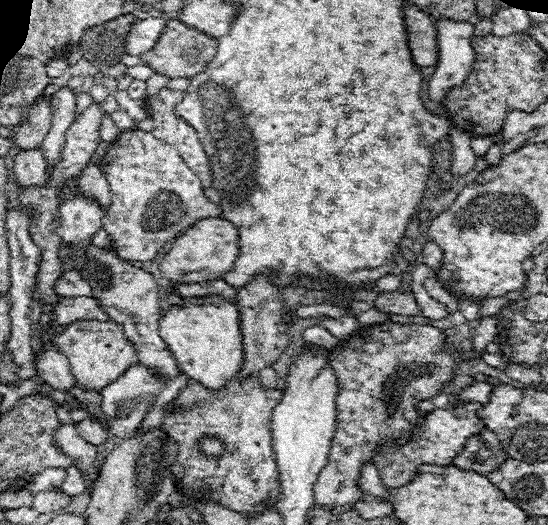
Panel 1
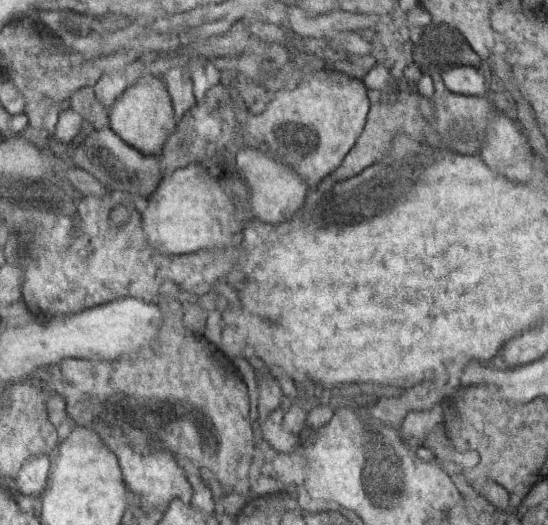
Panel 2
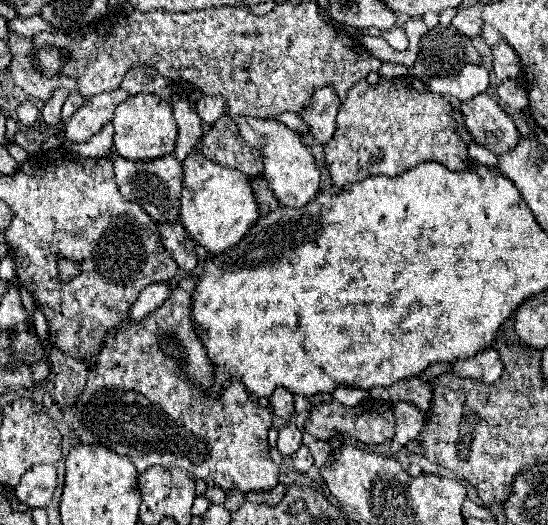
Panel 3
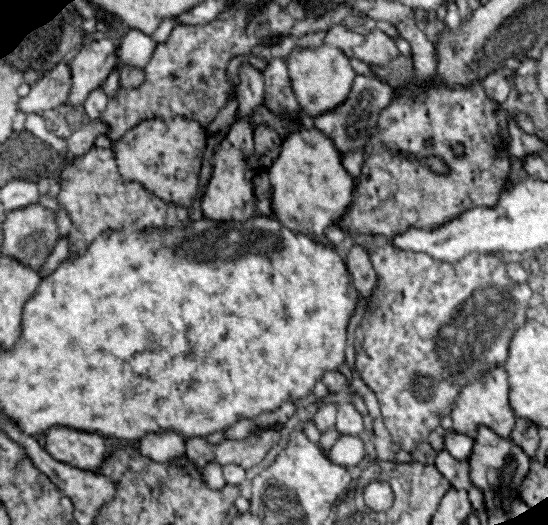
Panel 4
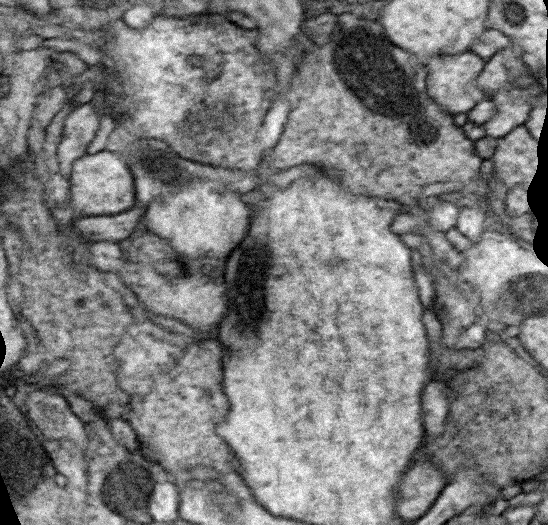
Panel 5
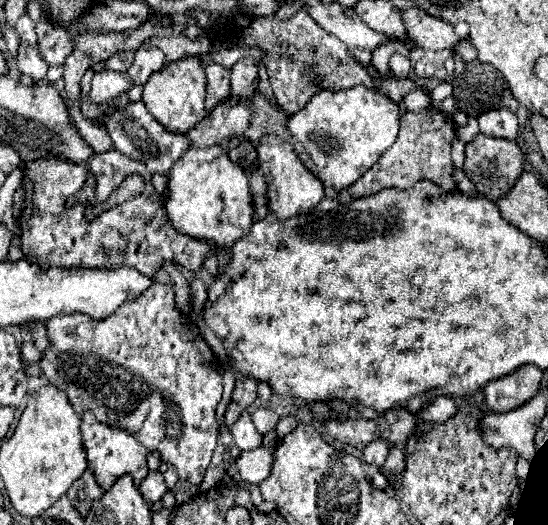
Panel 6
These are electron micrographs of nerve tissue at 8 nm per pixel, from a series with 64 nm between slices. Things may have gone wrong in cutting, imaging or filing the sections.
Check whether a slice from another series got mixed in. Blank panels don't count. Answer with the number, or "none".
none

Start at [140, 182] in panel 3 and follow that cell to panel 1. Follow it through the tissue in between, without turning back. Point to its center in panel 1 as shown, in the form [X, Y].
[125, 402]

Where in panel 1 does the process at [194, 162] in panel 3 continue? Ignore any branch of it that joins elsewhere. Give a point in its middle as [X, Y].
[206, 334]

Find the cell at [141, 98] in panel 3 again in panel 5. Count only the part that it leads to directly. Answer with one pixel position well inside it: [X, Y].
[102, 184]

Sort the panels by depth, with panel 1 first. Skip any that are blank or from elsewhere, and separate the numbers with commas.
1, 2, 6, 4, 5, 3

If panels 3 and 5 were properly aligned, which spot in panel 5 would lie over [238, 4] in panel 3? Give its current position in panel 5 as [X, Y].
[17, 312]

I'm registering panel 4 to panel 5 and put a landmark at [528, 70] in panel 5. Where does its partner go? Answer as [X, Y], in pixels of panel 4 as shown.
[505, 481]

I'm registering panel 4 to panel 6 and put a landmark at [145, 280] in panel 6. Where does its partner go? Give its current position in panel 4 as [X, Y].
[402, 242]

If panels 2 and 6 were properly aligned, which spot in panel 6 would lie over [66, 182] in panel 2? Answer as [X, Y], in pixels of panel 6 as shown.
[87, 141]

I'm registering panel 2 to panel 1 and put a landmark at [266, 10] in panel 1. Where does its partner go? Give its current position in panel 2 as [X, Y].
[517, 192]

